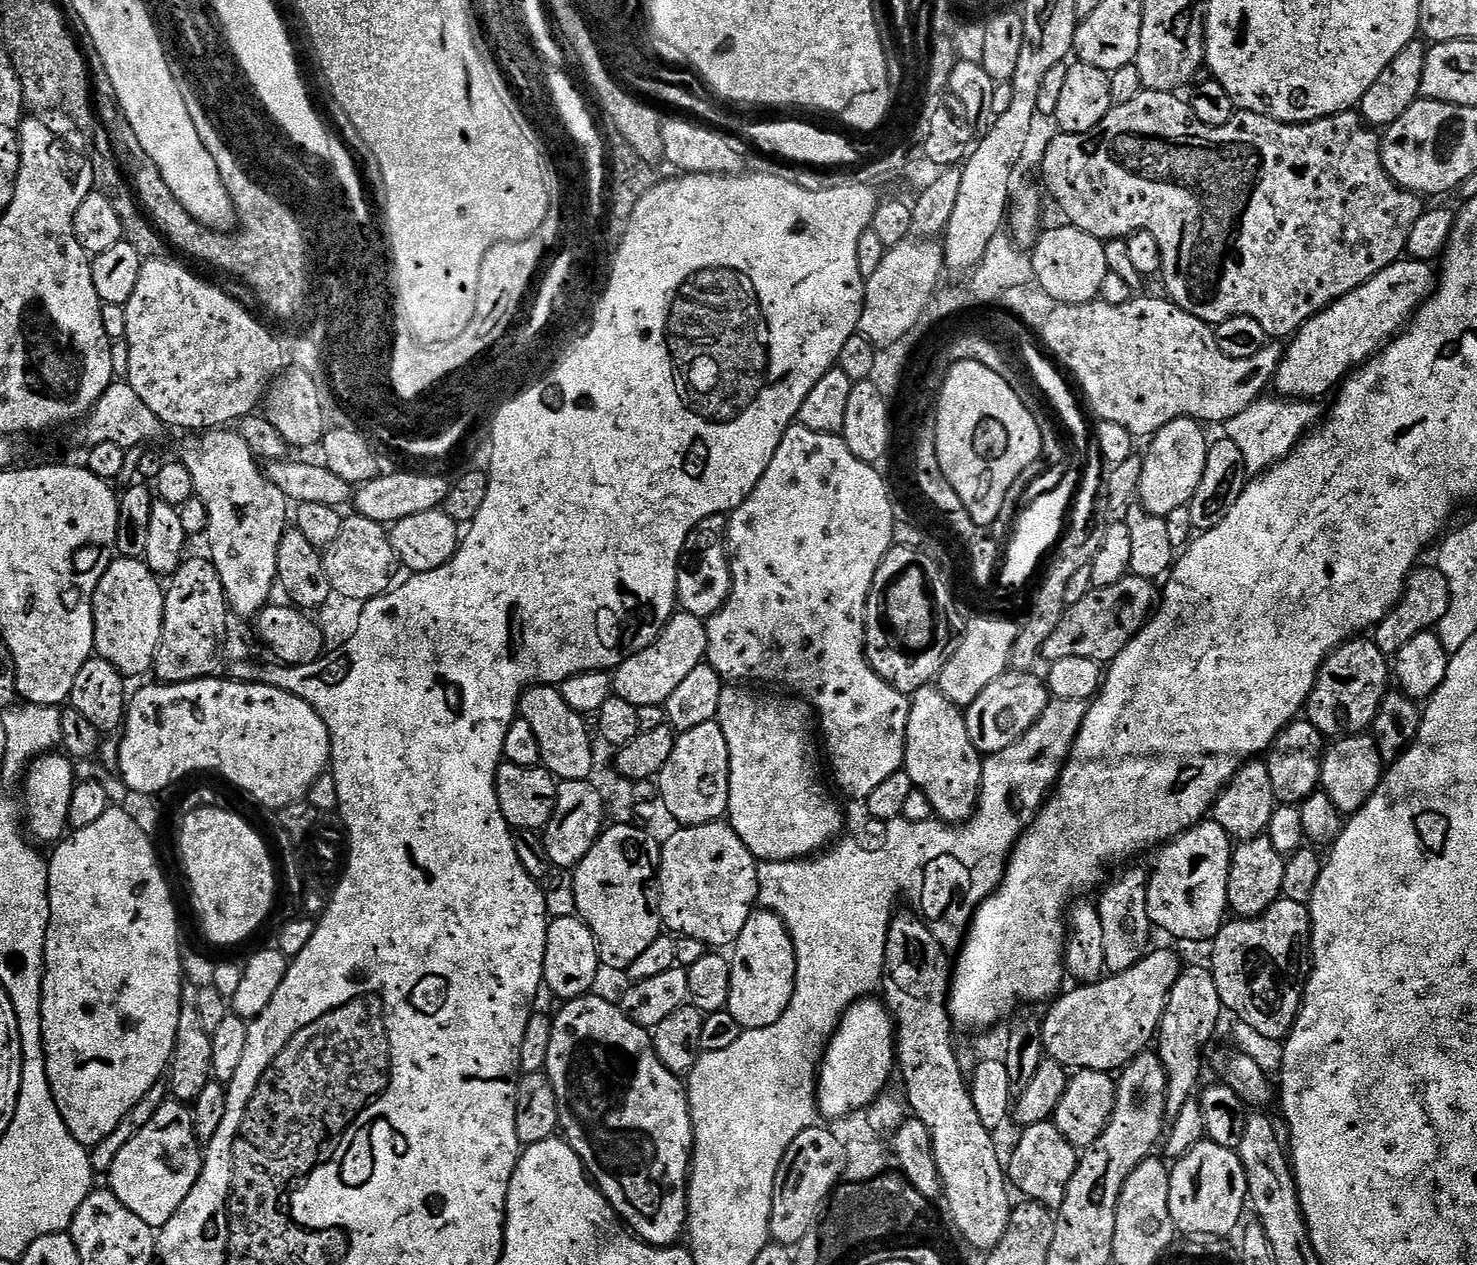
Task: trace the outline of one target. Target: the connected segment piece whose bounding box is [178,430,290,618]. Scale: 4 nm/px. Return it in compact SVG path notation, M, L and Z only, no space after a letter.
M208 430L203 435L193 436L196 436L193 440L185 442L178 460L186 466L186 470L190 470L190 478L194 478L194 496L208 507L206 541L208 540L208 548L212 551L208 551L210 559L217 568L229 609L235 615L237 612L240 616L255 618L273 599L272 588L274 592L278 584L278 542L290 524L290 502L282 494L282 490L278 490L278 486L268 480L265 469L258 463L258 458L252 453L250 446L246 446L239 431Z

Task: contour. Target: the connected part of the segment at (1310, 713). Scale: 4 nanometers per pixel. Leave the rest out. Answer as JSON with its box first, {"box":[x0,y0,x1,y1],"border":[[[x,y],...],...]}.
{"box":[1306,638,1390,738],"border":[[[1353,638],[1325,658],[1306,705],[1306,718],[1325,738],[1367,733],[1390,691],[1388,680],[1390,684],[1390,660],[1378,650],[1375,639]]]}

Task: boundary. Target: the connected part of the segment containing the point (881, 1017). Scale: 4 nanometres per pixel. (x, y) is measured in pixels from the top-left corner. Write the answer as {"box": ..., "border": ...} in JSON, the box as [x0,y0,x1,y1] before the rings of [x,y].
{"box":[816,998,897,1121],"border":[[[865,998],[863,1000],[855,1000],[851,1006],[844,1011],[844,1017],[840,1020],[840,1024],[836,1027],[836,1031],[832,1033],[823,1053],[820,1061],[820,1067],[818,1069],[818,1083],[816,1086],[816,1098],[818,1101],[818,1112],[821,1117],[828,1116],[829,1121],[837,1120],[840,1117],[848,1116],[852,1112],[856,1112],[860,1109],[865,1109],[868,1105],[875,1102],[879,1098],[881,1092],[889,1087],[892,1072],[894,1076],[894,1069],[897,1067],[896,1063],[896,1042],[894,1039],[894,1021],[885,1005],[876,998]]]}

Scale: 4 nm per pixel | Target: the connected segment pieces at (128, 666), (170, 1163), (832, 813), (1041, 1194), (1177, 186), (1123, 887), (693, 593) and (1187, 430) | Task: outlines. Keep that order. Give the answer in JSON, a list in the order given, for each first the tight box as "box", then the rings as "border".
[{"box":[92,559,164,676],"border":[[[113,559],[102,574],[92,599],[94,614],[95,655],[110,662],[121,676],[148,676],[162,638],[164,625],[164,593],[161,581],[143,559]]]},{"box":[106,1102,204,1230],"border":[[[165,1102],[154,1118],[118,1150],[118,1158],[114,1158],[106,1173],[107,1187],[126,1210],[138,1214],[146,1226],[159,1230],[186,1202],[186,1194],[194,1190],[203,1165],[204,1152],[192,1128],[191,1107],[187,1103]]]},{"box":[715,686,844,861],"border":[[[726,686],[722,690],[722,698],[718,698],[715,721],[720,725],[722,734],[726,734],[726,746],[730,750],[727,819],[757,861],[811,858],[827,849],[844,828],[844,816],[839,806],[832,801],[827,786],[820,784],[816,744],[804,721],[813,719],[813,709],[800,698],[787,700],[784,696],[763,696],[748,688],[751,687]]]},{"box":[1006,1119,1078,1210],"border":[[[1051,1119],[1025,1127],[1020,1133],[1020,1141],[1012,1152],[1012,1157],[1006,1160],[1006,1175],[1011,1187],[1021,1192],[1021,1197],[1042,1205],[1049,1210],[1058,1210],[1066,1198],[1066,1190],[1070,1186],[1070,1178],[1074,1178],[1074,1170],[1078,1163],[1078,1150],[1065,1138],[1062,1130]]]},{"box":[1040,90,1426,338],"border":[[[1142,90],[1134,102],[1113,106],[1106,118],[1094,126],[1094,130],[1081,136],[1056,134],[1044,148],[1044,161],[1040,168],[1044,171],[1044,184],[1053,202],[1060,207],[1061,214],[1068,219],[1065,221],[1071,227],[1101,242],[1123,240],[1135,232],[1154,234],[1164,263],[1162,277],[1164,288],[1168,291],[1165,292],[1167,299],[1179,308],[1213,326],[1235,316],[1254,318],[1254,322],[1266,330],[1269,338],[1291,338],[1309,318],[1317,316],[1338,298],[1350,294],[1350,290],[1362,286],[1374,278],[1374,274],[1386,270],[1386,266],[1405,255],[1410,230],[1426,211],[1425,205],[1420,205],[1421,197],[1417,193],[1403,191],[1388,177],[1384,169],[1381,137],[1370,130],[1369,125],[1355,111],[1339,112],[1337,116],[1328,116],[1325,120],[1315,120],[1309,124],[1283,124],[1269,116],[1240,110],[1230,122],[1226,122],[1226,126],[1215,128],[1198,122],[1191,103],[1178,97],[1176,92]]]},{"box":[1098,866,1154,974],"border":[[[1128,866],[1121,876],[1113,878],[1112,885],[1110,885],[1110,880],[1107,887],[1099,893],[1101,896],[1100,900],[1098,899],[1098,907],[1102,918],[1102,935],[1104,935],[1102,943],[1104,943],[1106,953],[1104,966],[1112,974],[1130,970],[1138,961],[1143,960],[1153,947],[1154,925],[1148,916],[1148,877],[1150,872],[1147,867],[1145,869],[1132,867],[1136,866]]]},{"box":[676,516,732,621],"border":[[[711,516],[698,526],[686,538],[680,555],[678,578],[676,579],[676,599],[683,611],[694,614],[699,620],[707,621],[708,617],[722,610],[732,586],[732,567],[728,565],[726,533],[728,516]]]},{"box":[1138,416,1210,516],"border":[[[1189,416],[1178,418],[1174,422],[1170,422],[1161,432],[1157,432],[1151,437],[1148,453],[1143,453],[1143,466],[1141,470],[1141,480],[1138,489],[1139,503],[1143,504],[1145,510],[1155,516],[1168,516],[1170,510],[1178,510],[1186,508],[1188,503],[1194,498],[1194,494],[1198,490],[1198,486],[1202,482],[1202,474],[1206,470],[1206,460],[1208,458],[1208,449],[1210,447],[1210,439],[1203,432],[1201,421],[1191,420]]]}]

